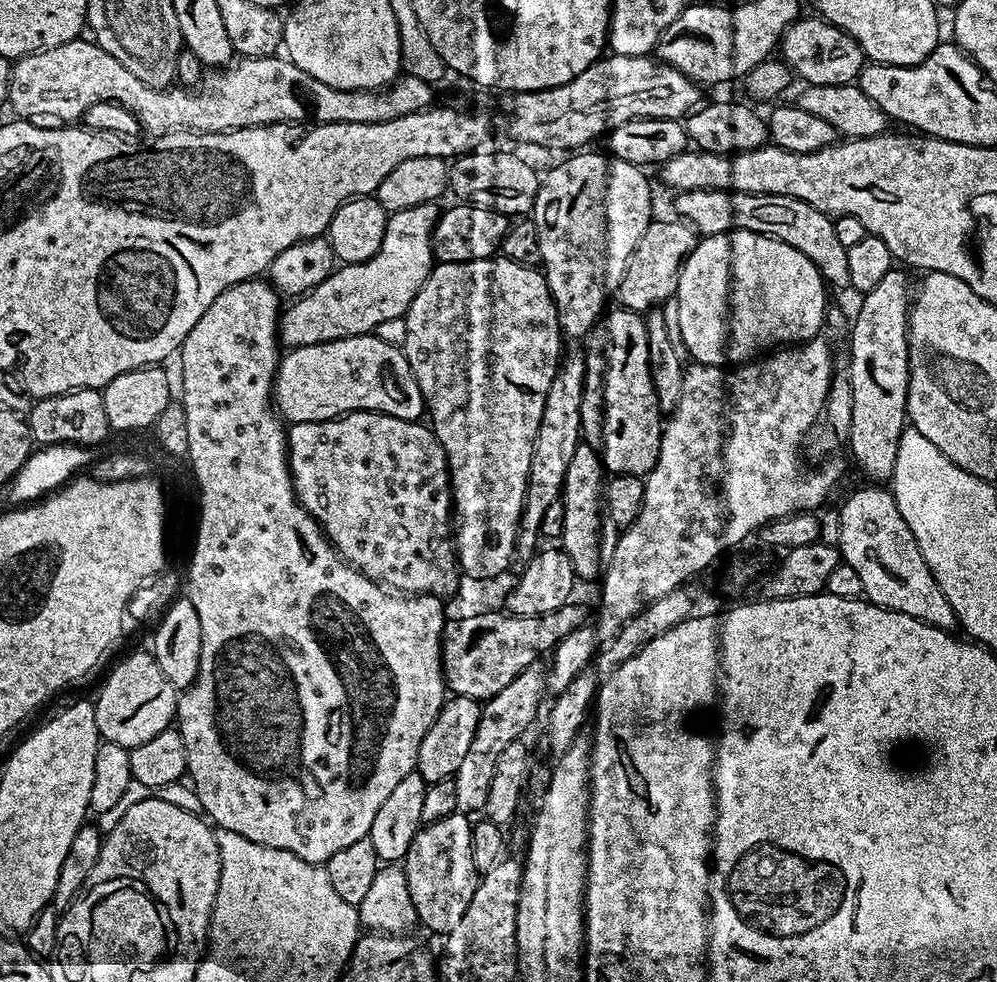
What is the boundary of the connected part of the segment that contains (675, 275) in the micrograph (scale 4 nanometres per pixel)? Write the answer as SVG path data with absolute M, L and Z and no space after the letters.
M656 218L646 226L645 233L639 238L614 295L616 300L620 299L619 307L643 314L649 308L663 305L664 301L675 297L680 270L684 266L685 258L696 248L698 233L691 224L679 218L671 219Z

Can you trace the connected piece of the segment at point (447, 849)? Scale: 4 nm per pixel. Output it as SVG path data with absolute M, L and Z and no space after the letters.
M457 811L438 822L425 824L412 839L408 854L402 861L418 921L432 932L447 934L454 930L462 914L466 914L470 898L474 898L478 873L472 853L472 826L473 821Z

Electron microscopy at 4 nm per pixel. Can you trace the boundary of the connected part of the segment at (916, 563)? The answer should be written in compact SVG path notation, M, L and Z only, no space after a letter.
M868 486L860 488L840 508L840 540L839 552L843 563L854 566L864 587L864 596L879 608L889 608L902 614L910 614L910 618L918 618L935 628L952 630L957 627L956 615L946 602L946 594L942 594L942 586L932 577L930 566L910 530L906 526L906 518L902 518L902 510L898 510L896 497L884 486Z

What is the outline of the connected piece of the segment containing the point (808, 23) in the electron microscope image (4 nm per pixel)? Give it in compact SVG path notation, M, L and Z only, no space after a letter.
M823 18L795 20L784 32L778 45L779 55L784 63L792 67L797 77L804 79L805 85L838 86L853 83L864 69L866 57L858 42L850 38L838 26Z

